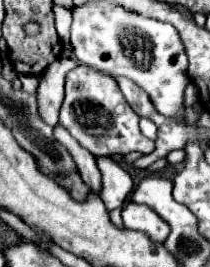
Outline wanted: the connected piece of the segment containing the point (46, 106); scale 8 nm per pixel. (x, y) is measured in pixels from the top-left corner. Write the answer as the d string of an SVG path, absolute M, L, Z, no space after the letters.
M61 57L53 61L41 75L39 75L39 87L37 87L37 101L39 111L45 122L54 127L59 121L59 110L63 103L63 83L67 71L75 68L77 63Z

